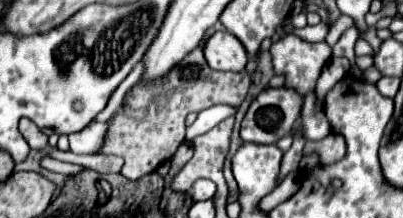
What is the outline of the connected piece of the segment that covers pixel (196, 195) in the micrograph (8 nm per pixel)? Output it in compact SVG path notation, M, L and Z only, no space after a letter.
M197 180L193 184L193 200L209 200L215 194L215 186L209 180Z

